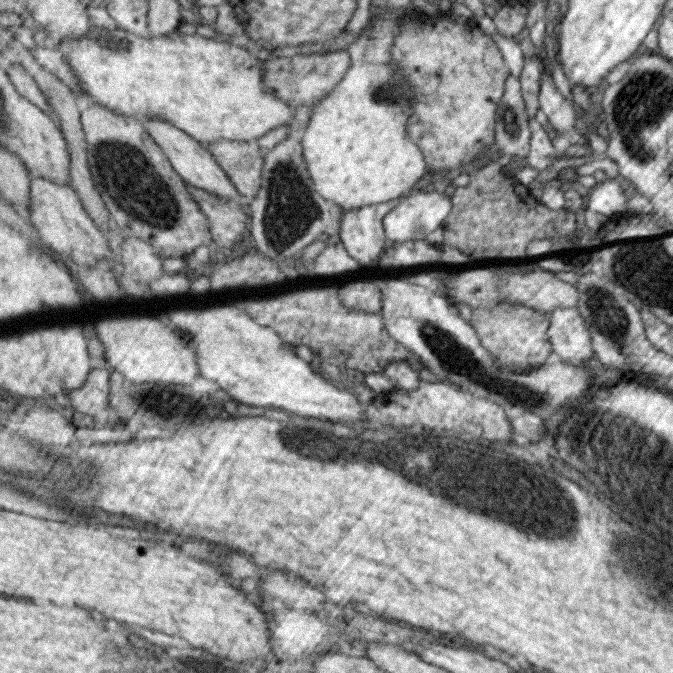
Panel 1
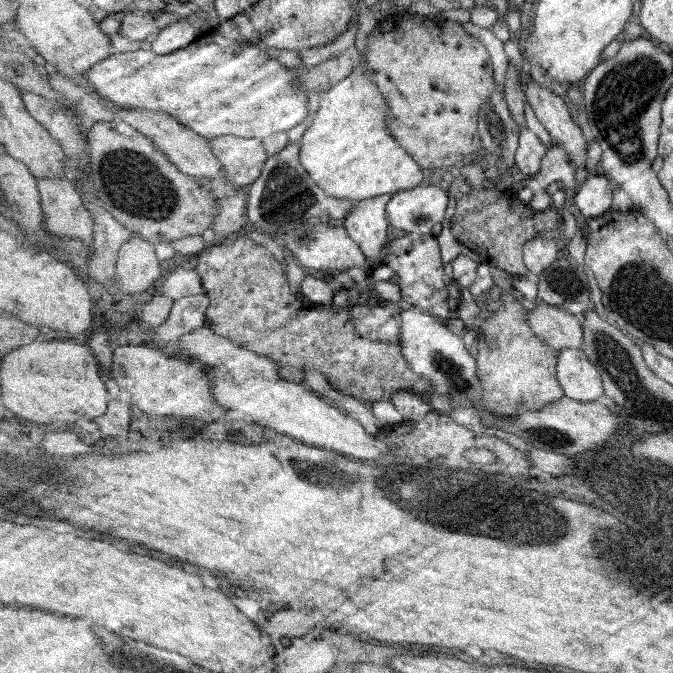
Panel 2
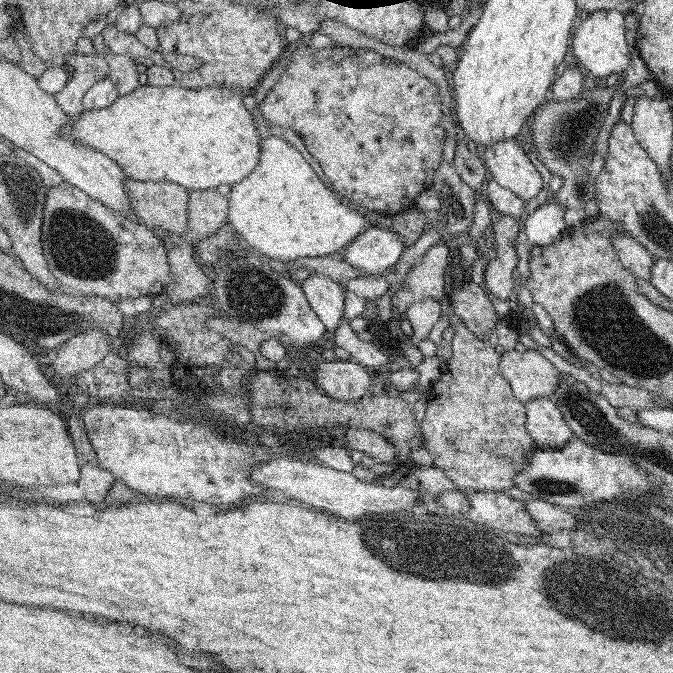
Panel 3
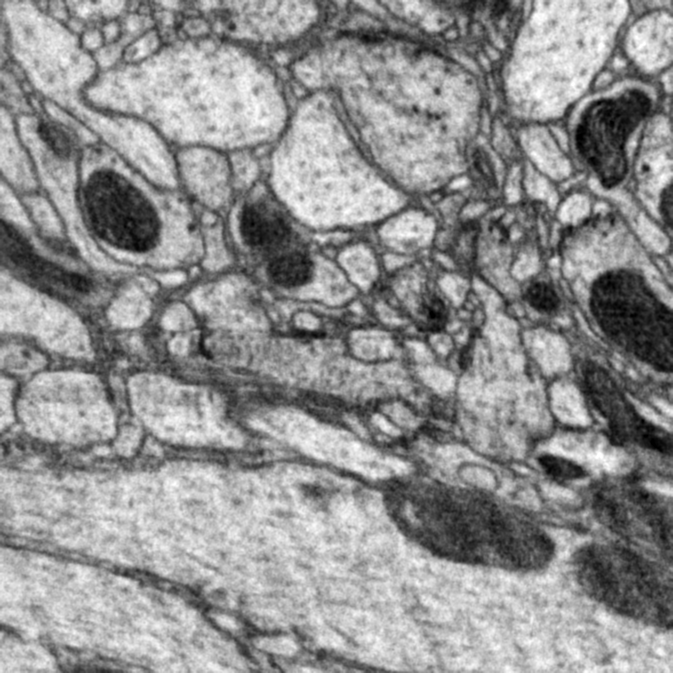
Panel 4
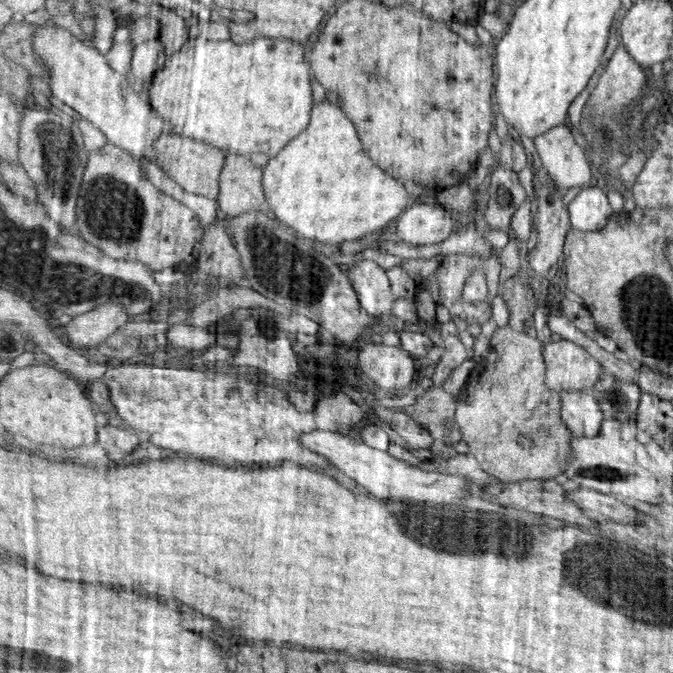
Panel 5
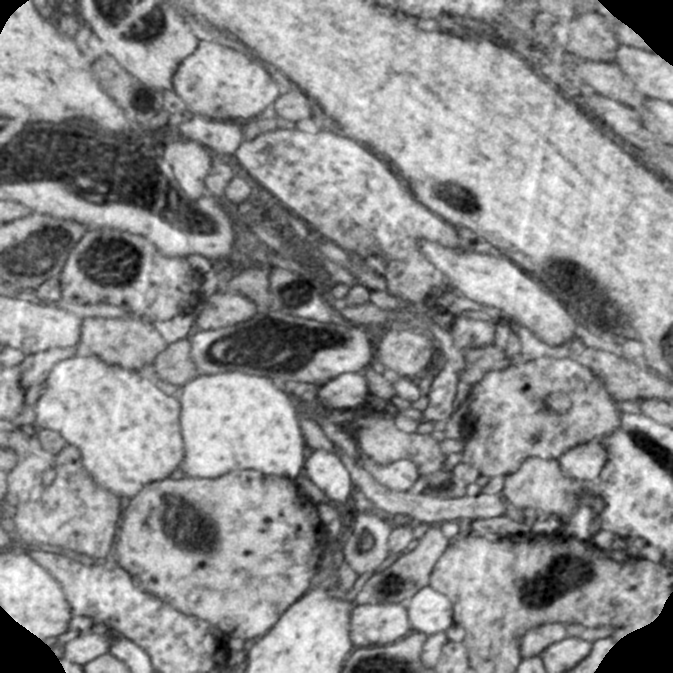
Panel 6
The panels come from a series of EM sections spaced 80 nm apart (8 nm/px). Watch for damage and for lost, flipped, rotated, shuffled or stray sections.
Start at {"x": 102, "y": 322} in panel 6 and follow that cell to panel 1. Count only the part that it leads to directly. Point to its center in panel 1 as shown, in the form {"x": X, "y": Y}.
{"x": 244, "y": 162}

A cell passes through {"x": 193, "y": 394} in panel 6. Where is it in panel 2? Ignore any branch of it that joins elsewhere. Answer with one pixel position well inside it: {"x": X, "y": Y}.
{"x": 347, "y": 147}

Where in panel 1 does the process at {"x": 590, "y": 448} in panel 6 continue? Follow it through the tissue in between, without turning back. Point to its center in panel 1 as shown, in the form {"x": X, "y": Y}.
{"x": 572, "y": 340}

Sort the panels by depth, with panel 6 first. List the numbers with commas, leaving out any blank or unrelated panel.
6, 5, 3, 4, 2, 1

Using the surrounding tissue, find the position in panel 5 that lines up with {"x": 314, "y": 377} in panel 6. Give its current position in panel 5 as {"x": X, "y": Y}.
{"x": 342, "y": 283}

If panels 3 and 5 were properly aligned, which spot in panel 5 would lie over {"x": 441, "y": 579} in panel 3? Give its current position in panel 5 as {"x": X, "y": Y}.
{"x": 467, "y": 557}

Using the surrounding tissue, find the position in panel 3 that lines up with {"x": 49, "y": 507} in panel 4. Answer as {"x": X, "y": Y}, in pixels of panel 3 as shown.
{"x": 23, "y": 557}

